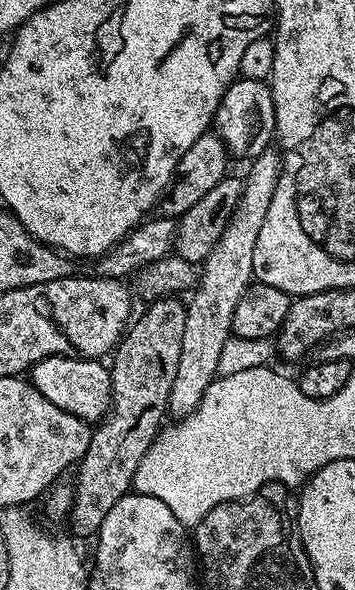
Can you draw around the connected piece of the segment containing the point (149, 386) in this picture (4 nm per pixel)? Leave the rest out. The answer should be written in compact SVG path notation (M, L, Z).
M165 296L162 300L155 300L145 305L146 313L135 319L127 327L123 337L118 341L117 348L109 361L110 370L110 411L101 422L91 431L88 450L84 458L76 465L78 481L73 481L74 500L70 503L68 525L78 536L93 537L108 518L108 510L120 502L134 487L136 466L140 466L140 458L148 454L150 444L157 438L164 427L170 406L172 381L176 378L176 369L180 363L180 342L184 342L184 318L186 304L181 299Z

